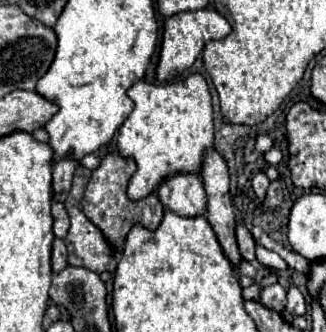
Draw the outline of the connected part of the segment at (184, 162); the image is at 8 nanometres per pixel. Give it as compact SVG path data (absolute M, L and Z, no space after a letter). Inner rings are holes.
M195 73L189 75L187 81L177 81L177 83L165 83L165 85L155 85L147 81L137 81L127 95L133 99L135 107L125 119L125 123L119 127L119 137L117 137L117 149L123 157L131 157L137 163L137 171L133 173L129 181L129 199L139 201L141 197L149 197L161 181L175 173L201 173L203 167L203 157L207 149L213 149L213 107L211 107L211 93L207 89L207 81L203 75Z

